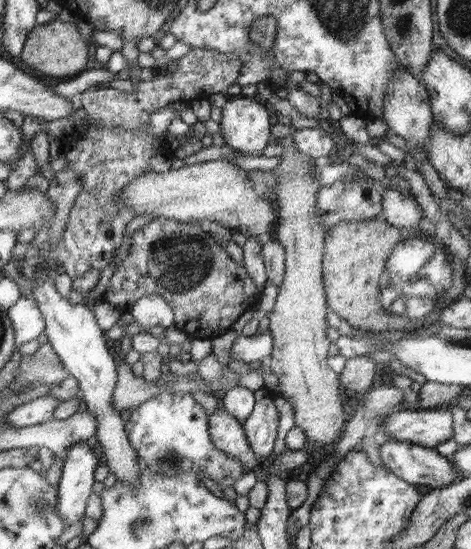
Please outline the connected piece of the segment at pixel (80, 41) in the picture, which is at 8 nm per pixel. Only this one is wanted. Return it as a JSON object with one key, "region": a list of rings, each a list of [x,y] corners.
{"region":[[[55,19],[46,24],[37,24],[29,32],[24,52],[20,53],[19,62],[31,65],[57,82],[78,76],[87,67],[87,57],[89,57],[87,40],[79,33],[75,24]]]}

